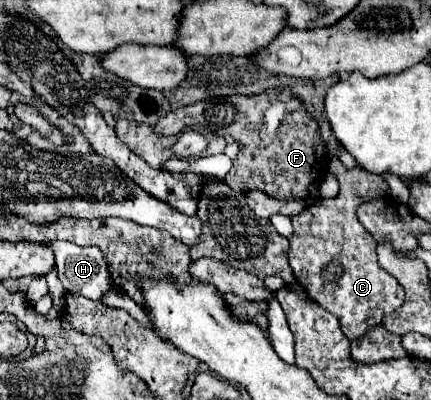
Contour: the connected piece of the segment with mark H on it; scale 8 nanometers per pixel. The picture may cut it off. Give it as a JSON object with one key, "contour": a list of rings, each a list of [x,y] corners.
{"contour":[[[56,241],[52,249],[56,255],[58,279],[66,291],[100,301],[102,293],[112,289],[112,279],[98,247],[78,247],[68,241]]]}

